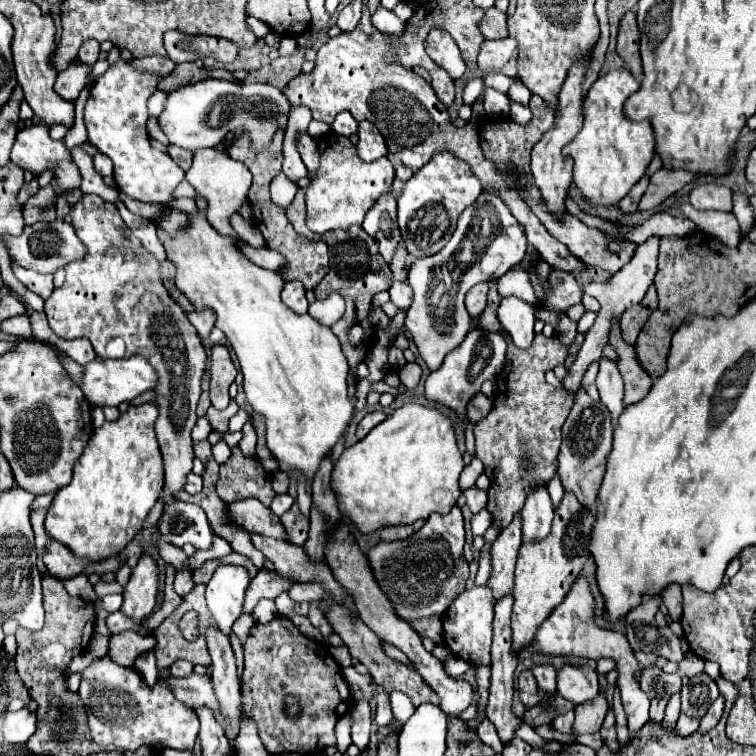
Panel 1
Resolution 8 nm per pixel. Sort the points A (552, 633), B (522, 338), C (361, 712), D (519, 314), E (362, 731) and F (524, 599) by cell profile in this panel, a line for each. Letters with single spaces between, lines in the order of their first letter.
A
B D
C E
F

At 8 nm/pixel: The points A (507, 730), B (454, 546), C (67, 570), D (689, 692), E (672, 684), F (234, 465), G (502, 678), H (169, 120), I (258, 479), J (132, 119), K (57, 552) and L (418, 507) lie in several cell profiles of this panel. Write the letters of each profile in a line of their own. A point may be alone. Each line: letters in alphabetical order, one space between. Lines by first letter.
A G
B
C K
D
E
F I
H
J
L

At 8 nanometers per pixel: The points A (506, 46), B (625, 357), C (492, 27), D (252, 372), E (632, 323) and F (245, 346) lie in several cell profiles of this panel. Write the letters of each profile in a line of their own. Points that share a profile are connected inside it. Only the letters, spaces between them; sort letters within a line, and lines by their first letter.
A
B
C
D F
E

